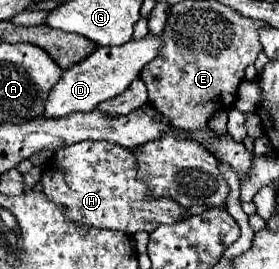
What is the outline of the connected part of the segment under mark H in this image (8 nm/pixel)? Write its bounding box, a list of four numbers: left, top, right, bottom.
[43,141,187,234]

